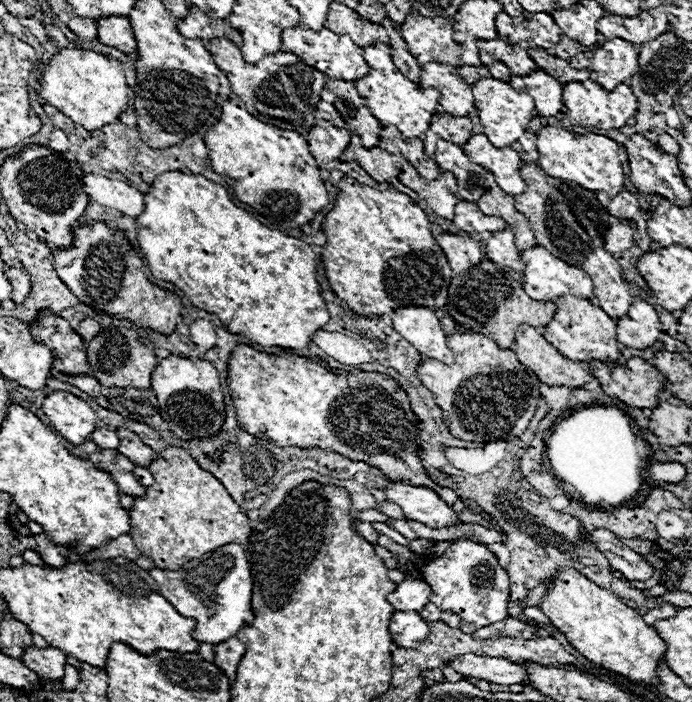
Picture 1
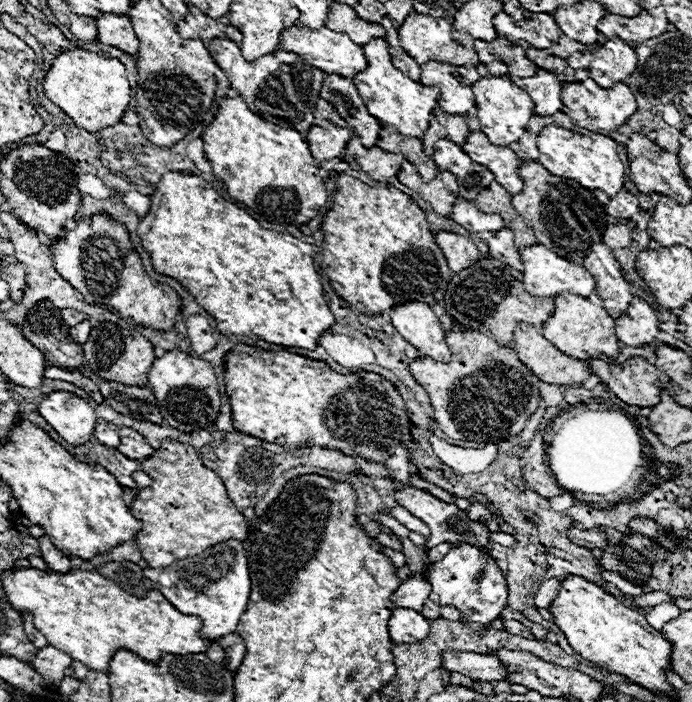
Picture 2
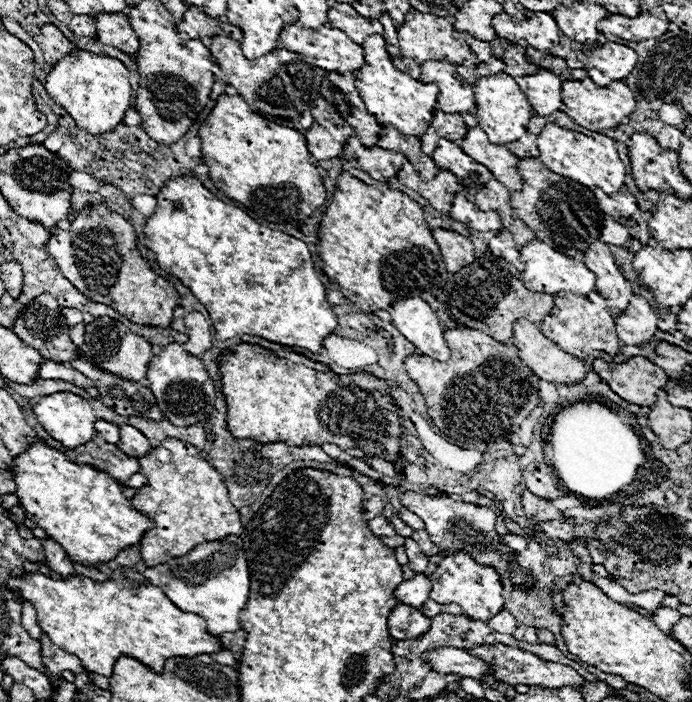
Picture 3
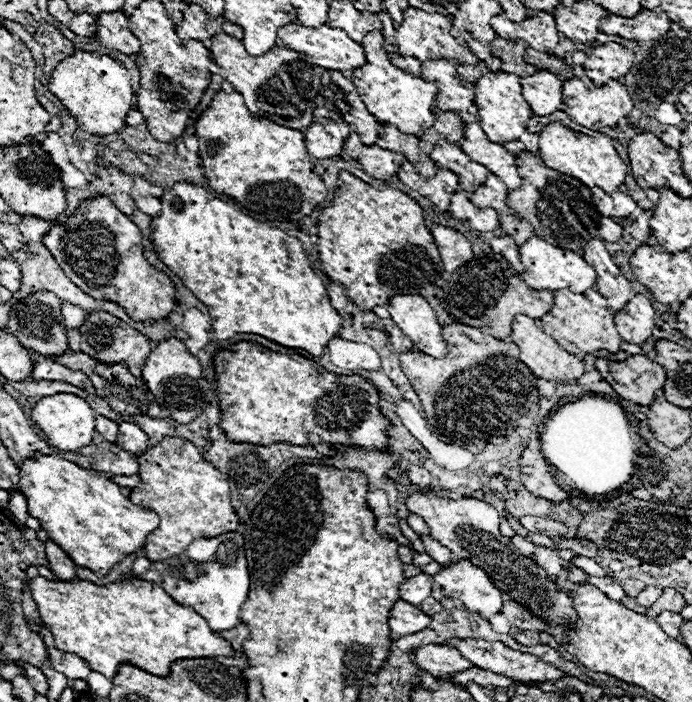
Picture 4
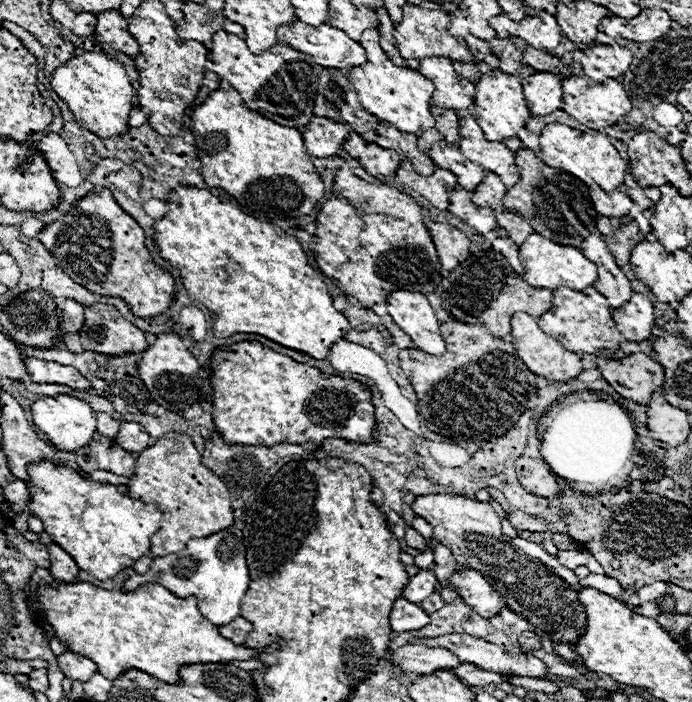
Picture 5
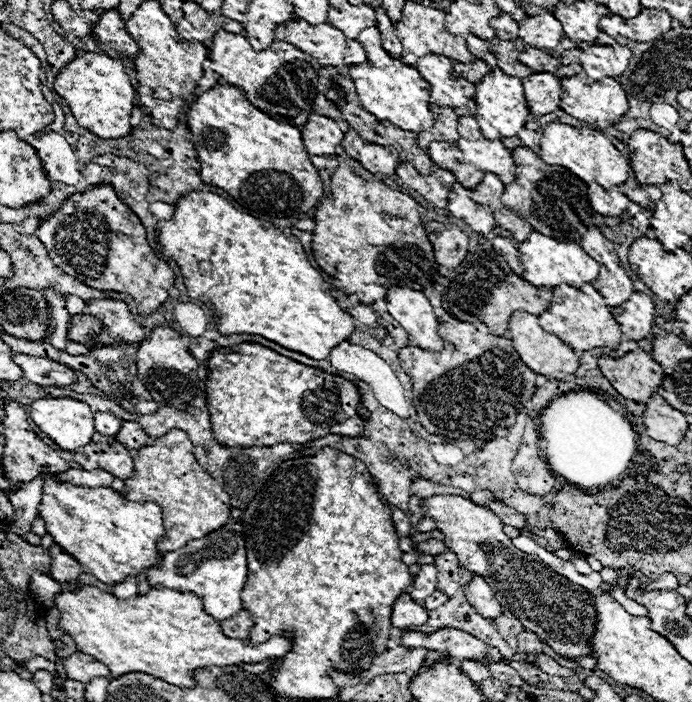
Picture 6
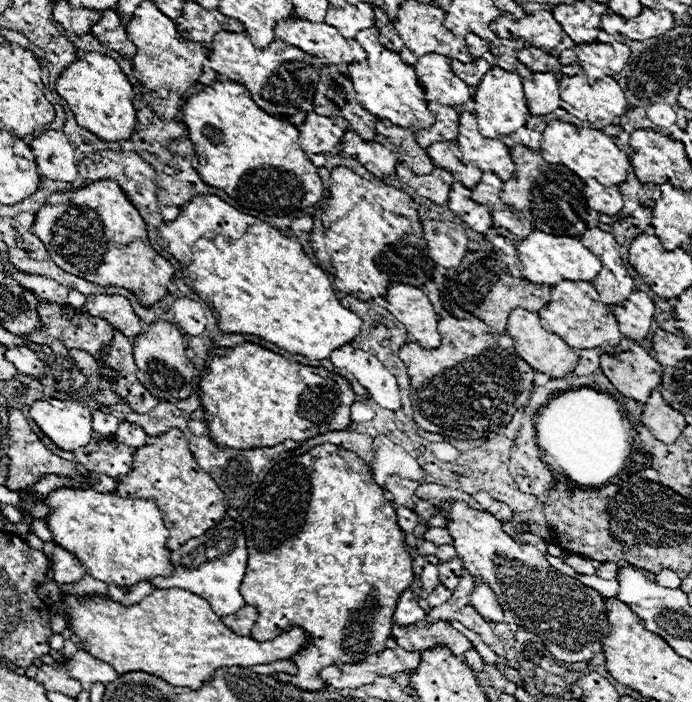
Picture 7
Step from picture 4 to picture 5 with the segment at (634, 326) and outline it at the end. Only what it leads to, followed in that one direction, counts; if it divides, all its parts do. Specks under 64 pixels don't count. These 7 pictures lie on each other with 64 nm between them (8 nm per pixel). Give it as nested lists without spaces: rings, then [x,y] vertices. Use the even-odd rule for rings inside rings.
[[[634,294],[622,308],[612,310],[618,332],[628,342],[648,340],[654,328],[654,306],[644,294]]]

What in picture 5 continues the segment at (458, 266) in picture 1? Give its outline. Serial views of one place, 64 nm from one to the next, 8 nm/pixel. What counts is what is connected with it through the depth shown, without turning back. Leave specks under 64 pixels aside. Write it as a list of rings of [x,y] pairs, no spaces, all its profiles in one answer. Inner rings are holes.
[[[428,222],[428,232],[436,244],[436,252],[440,258],[440,264],[444,270],[454,270],[458,268],[464,260],[470,256],[470,240],[466,238],[464,232],[460,232],[454,226],[448,224],[438,224],[438,222]]]

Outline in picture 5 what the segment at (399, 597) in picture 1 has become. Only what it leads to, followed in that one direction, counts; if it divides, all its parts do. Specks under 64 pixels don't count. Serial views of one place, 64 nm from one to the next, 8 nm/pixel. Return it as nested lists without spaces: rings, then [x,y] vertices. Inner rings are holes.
[[[420,570],[416,576],[412,576],[406,584],[406,588],[402,590],[402,598],[406,598],[412,604],[420,604],[426,596],[430,596],[434,592],[436,586],[436,576],[430,570]]]

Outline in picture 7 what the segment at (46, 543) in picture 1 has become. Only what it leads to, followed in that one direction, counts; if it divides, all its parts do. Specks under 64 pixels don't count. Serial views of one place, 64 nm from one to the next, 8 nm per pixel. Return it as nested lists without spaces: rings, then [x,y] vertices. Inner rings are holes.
[[[56,546],[52,552],[52,570],[54,570],[54,582],[58,584],[74,584],[86,574],[78,558],[60,546]]]

